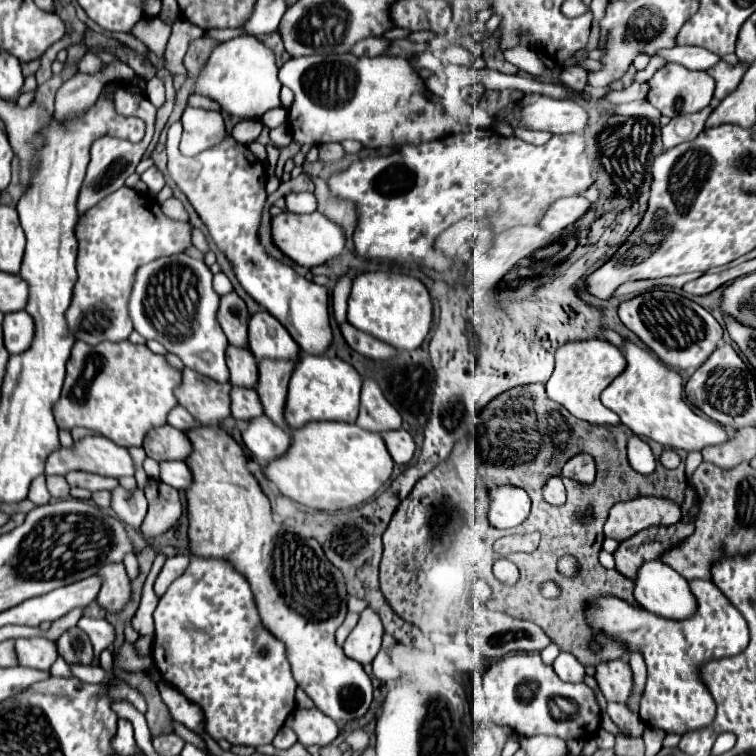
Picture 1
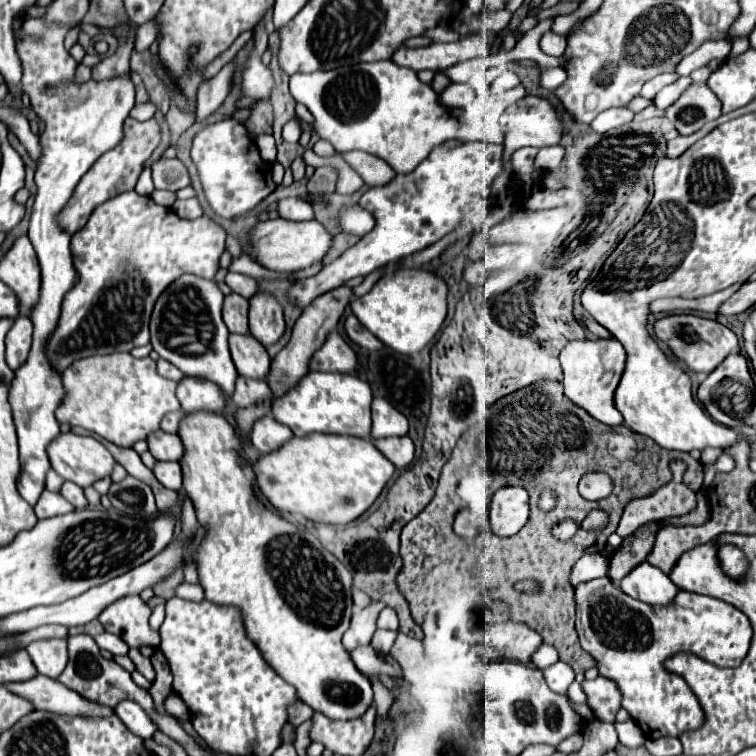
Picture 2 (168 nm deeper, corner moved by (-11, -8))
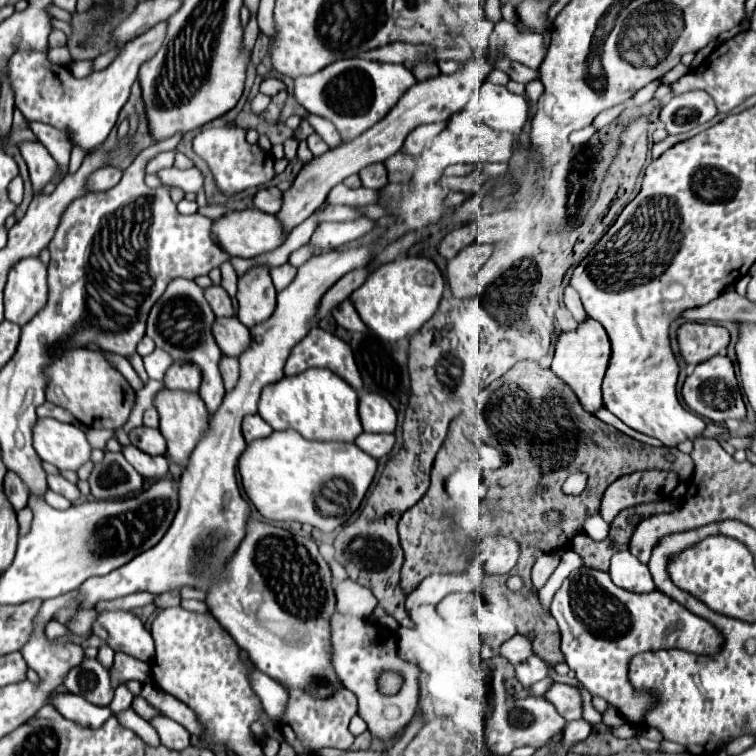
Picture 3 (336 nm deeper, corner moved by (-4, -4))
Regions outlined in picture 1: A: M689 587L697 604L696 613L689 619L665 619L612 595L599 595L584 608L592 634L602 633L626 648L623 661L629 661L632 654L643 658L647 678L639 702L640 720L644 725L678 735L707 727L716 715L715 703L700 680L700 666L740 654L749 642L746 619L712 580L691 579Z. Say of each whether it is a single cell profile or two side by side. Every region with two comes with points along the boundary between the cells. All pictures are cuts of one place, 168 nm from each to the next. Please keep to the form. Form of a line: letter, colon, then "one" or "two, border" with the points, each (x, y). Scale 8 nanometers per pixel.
A: one

